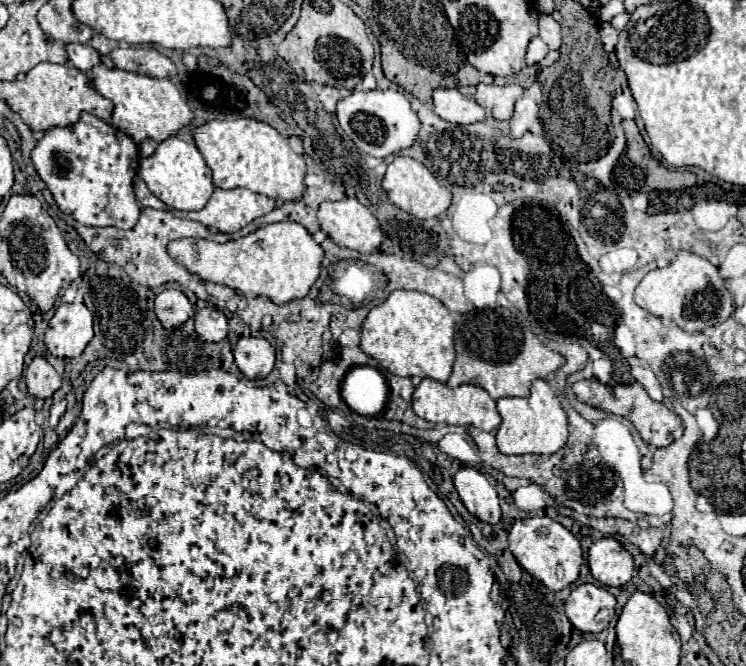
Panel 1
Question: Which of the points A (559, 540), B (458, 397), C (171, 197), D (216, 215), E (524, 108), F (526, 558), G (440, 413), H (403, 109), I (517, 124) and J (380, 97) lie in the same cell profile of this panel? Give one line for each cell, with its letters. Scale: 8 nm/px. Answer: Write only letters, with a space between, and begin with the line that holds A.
A F
B G
C
D
E I
H J

